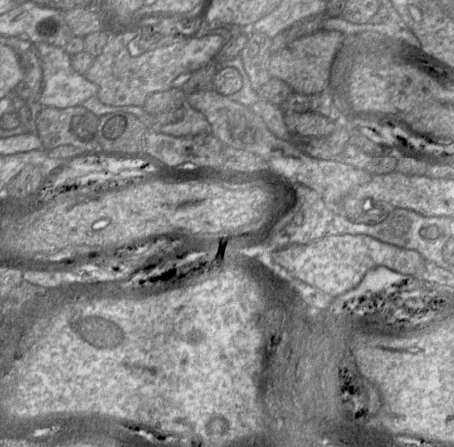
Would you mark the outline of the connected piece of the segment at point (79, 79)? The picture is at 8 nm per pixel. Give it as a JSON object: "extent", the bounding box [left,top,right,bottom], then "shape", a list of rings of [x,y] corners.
{"extent":[34,42,98,107],"shape":[[[46,42],[34,44],[42,66],[39,103],[43,107],[76,106],[97,95],[98,85],[87,80],[72,67],[71,55],[65,48]]]}

